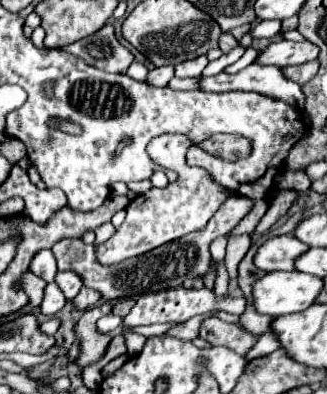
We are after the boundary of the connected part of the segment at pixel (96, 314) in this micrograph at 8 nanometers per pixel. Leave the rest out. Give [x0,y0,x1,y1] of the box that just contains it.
[75,303,113,367]

